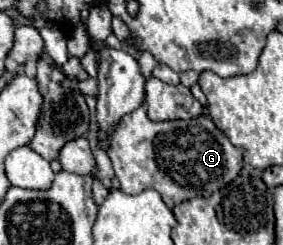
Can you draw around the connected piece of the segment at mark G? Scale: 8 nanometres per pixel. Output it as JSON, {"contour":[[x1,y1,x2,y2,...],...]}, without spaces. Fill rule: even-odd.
{"contour":[[145,104,125,114,115,124,115,130,109,134,107,156,111,158,115,176,119,178,125,194,139,194,147,188,153,188,161,194,169,208,197,196,211,196,233,182,243,168,243,148,233,146,229,138,215,126,209,114,203,114,195,120,153,122,147,116],[169,146,173,146,173,162,167,160]]}

